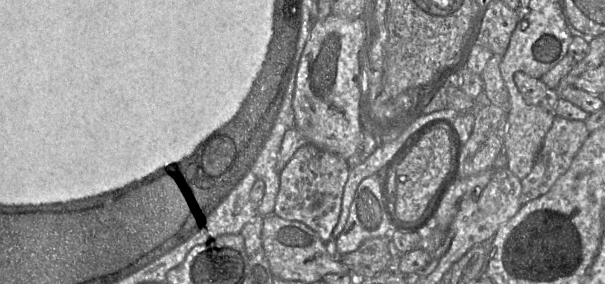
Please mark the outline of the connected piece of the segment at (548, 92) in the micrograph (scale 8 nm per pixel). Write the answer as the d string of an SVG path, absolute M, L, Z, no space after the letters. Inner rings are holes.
M521 71L514 74L514 80L528 104L540 106L554 113L560 98L556 89L547 87L541 79L533 78Z

